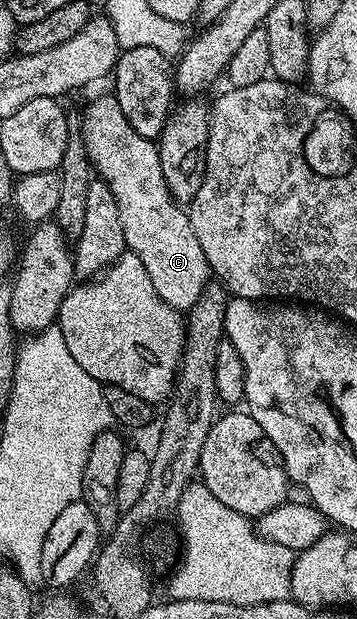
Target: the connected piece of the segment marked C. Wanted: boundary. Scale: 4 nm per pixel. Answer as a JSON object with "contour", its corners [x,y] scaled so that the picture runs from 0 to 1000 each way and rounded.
{"contour":[[[325,153],[272,155],[238,174],[238,189],[227,194],[221,212],[227,228],[244,242],[244,255],[261,268],[263,279],[283,289],[322,317],[322,333],[333,336],[333,359],[345,359],[345,384],[359,405],[375,407],[412,435],[423,449],[423,462],[457,481],[468,494],[518,507],[563,485],[591,452],[585,425],[569,410],[569,397],[557,397],[557,384],[546,384],[546,372],[535,372],[529,344],[510,331],[496,330],[468,307],[468,294],[457,294],[457,268],[445,268],[440,234],[426,226],[403,226],[378,216],[356,191],[345,191],[345,178],[333,178]]]}

